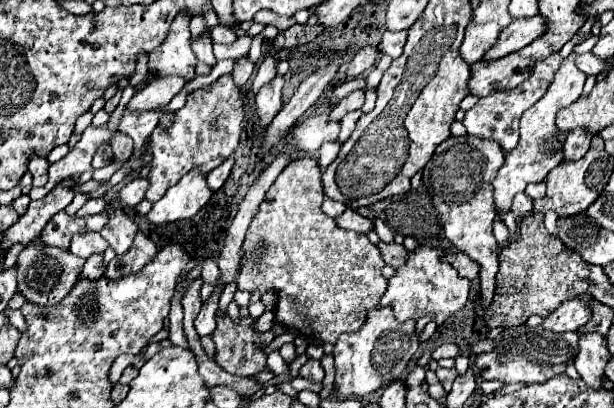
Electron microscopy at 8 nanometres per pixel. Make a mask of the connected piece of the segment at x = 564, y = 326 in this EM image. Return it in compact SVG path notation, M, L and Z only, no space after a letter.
M578 296L578 298L564 300L550 316L544 318L542 326L558 334L578 332L578 328L582 328L590 318L592 318L590 304Z

